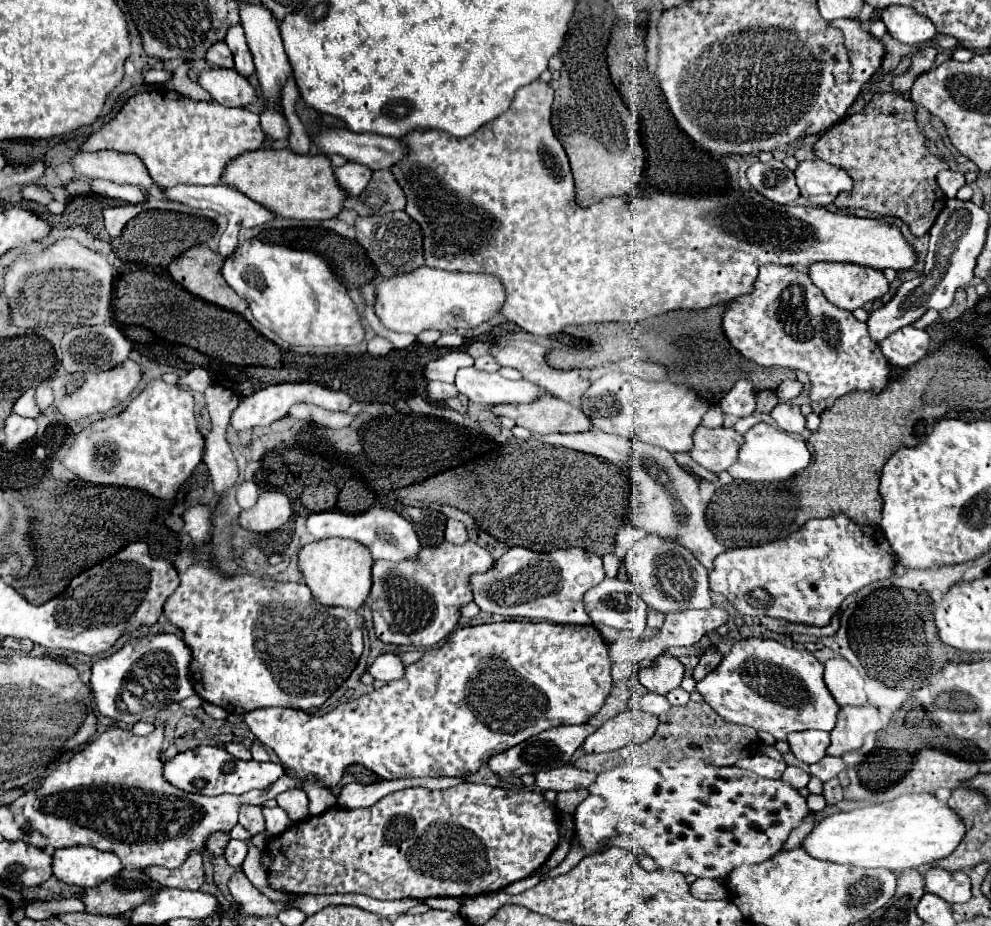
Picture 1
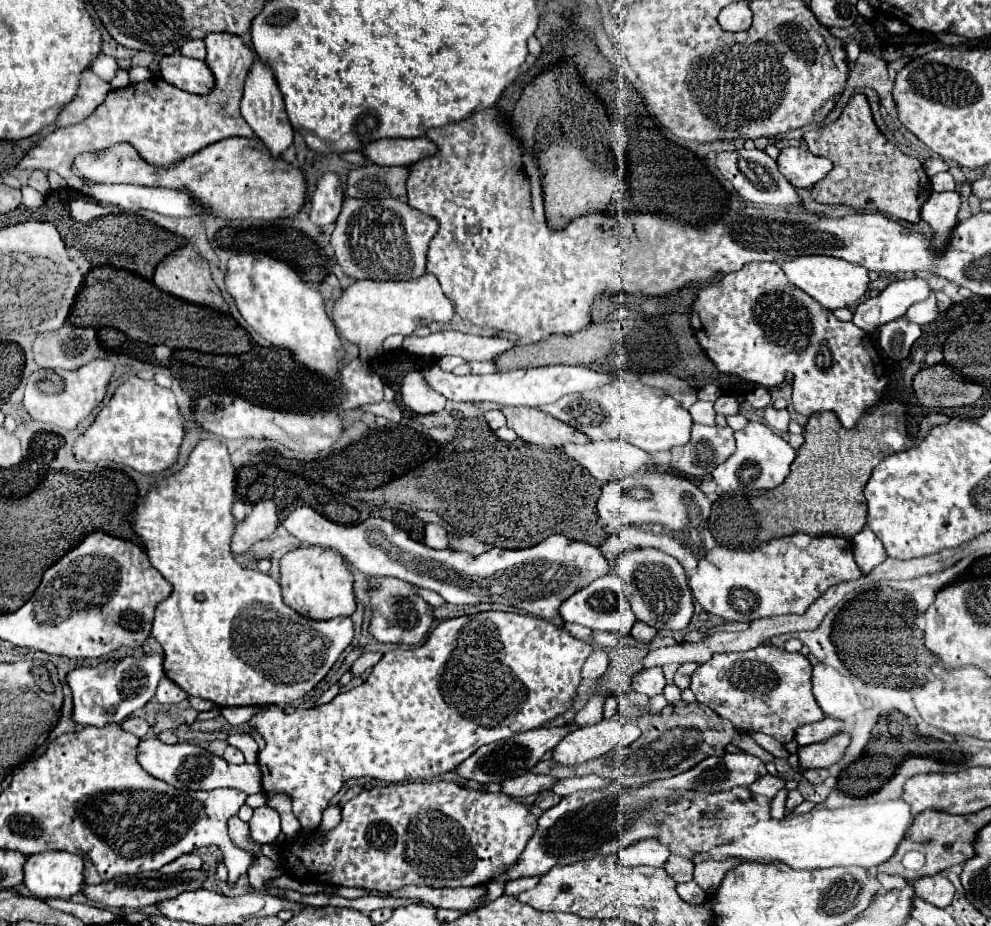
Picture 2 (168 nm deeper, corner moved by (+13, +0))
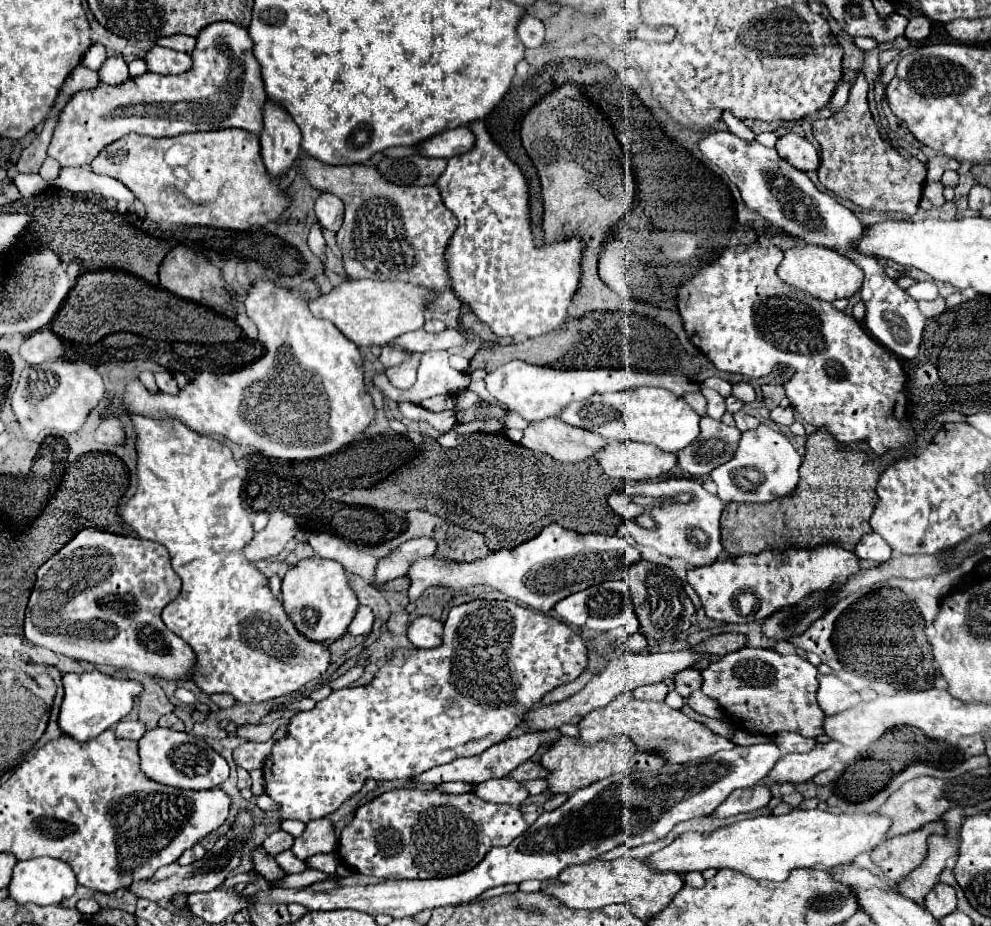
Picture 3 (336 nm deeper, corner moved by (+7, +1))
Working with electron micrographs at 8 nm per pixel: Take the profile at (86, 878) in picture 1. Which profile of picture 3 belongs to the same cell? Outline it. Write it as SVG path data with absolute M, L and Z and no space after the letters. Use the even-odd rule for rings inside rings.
M41 857L41 859L17 861L17 867L13 869L13 879L9 883L9 897L13 897L17 903L55 905L69 899L75 893L75 889L77 889L77 877L69 863L53 857Z

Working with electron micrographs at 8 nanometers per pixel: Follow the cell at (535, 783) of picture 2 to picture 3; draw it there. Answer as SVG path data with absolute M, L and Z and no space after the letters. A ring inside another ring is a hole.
M491 779L481 785L477 785L477 791L473 791L481 799L489 803L509 803L509 805L521 805L527 799L527 789L523 783L517 783L513 779Z

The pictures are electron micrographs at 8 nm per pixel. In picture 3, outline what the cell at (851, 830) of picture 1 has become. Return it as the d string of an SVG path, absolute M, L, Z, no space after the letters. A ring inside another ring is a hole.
M793 809L791 813L787 813L787 815L767 815L767 817L755 817L755 819L745 819L745 821L737 821L737 823L733 823L733 825L727 825L727 827L719 827L719 829L715 829L715 831L711 831L711 833L685 833L685 835L681 835L679 839L675 839L671 845L667 845L665 849L661 849L661 851L657 851L657 853L653 853L647 861L655 867L655 869L661 869L661 871L675 871L675 873L689 873L689 871L705 871L705 869L709 869L709 867L713 867L713 869L733 869L733 871L741 871L741 873L745 873L745 875L749 875L749 877L753 877L753 879L767 879L767 881L785 881L787 877L789 877L789 873L793 871L793 869L801 869L801 867L807 867L807 869L833 869L833 867L837 867L837 865L843 865L843 863L851 863L857 855L861 855L861 853L871 853L883 839L885 839L885 835L887 835L887 831L889 831L889 827L891 827L891 819L889 817L885 817L885 815L881 815L881 813L841 813L841 815L835 815L835 813L829 813L829 811L821 811L821 809Z

